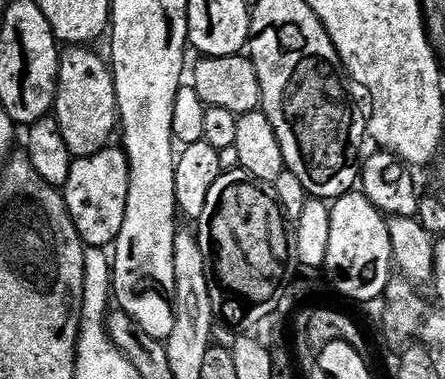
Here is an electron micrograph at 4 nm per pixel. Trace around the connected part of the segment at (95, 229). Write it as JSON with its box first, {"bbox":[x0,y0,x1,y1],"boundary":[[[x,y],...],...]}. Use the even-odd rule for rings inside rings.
{"bbox":[62,147,128,247],"boundary":[[[105,147],[99,153],[73,160],[70,175],[62,186],[62,205],[66,213],[72,216],[71,228],[74,230],[75,236],[79,237],[81,242],[88,247],[91,245],[111,246],[124,222],[128,191],[128,161],[123,148],[112,148]]]}

